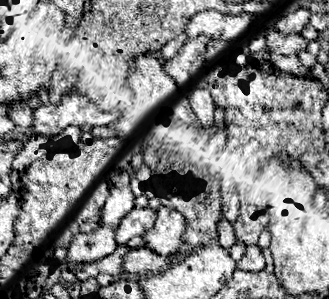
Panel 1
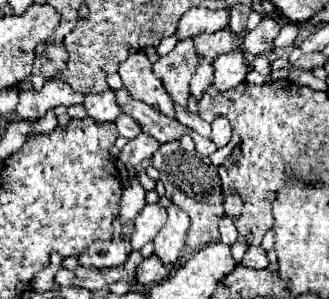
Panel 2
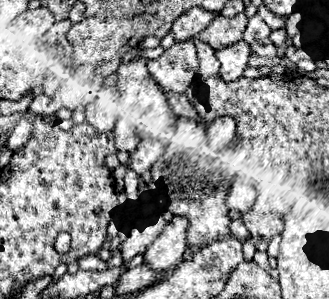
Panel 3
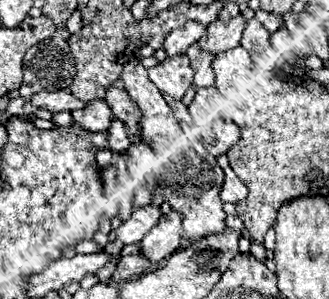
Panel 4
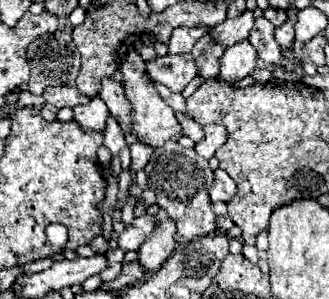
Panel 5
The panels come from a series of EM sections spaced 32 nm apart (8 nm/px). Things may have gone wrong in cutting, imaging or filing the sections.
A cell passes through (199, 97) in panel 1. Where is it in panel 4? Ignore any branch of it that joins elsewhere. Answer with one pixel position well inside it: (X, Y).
(228, 134)

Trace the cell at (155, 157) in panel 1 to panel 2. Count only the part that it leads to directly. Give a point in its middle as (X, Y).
(191, 180)

